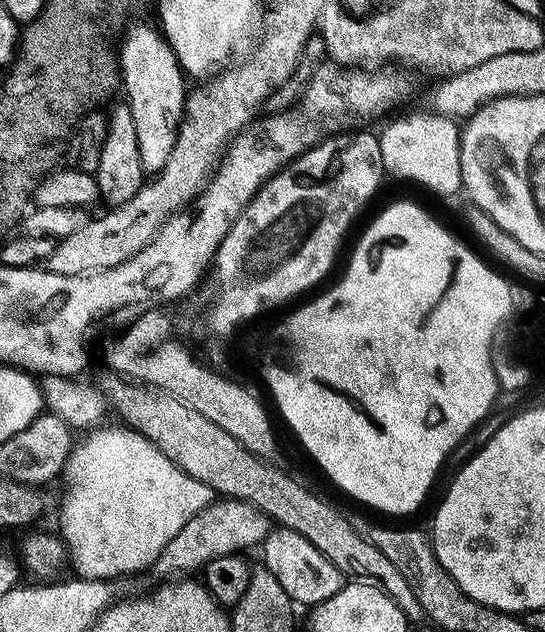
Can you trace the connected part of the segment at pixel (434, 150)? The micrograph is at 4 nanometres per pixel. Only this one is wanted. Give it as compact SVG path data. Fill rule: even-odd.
M433 111L414 113L411 117L400 117L390 121L377 134L380 143L380 159L383 170L402 181L423 185L434 193L446 197L462 189L460 171L460 125L457 120Z

